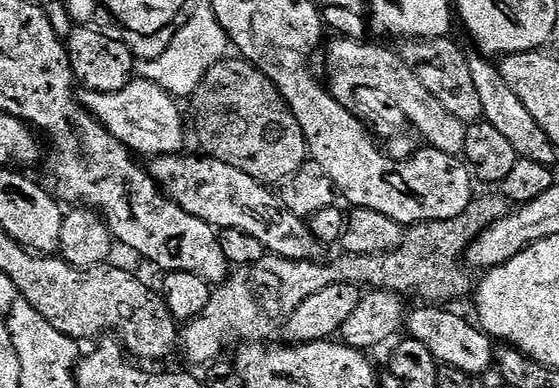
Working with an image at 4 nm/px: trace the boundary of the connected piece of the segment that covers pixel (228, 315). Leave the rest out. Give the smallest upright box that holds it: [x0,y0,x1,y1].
[181,191,509,366]

